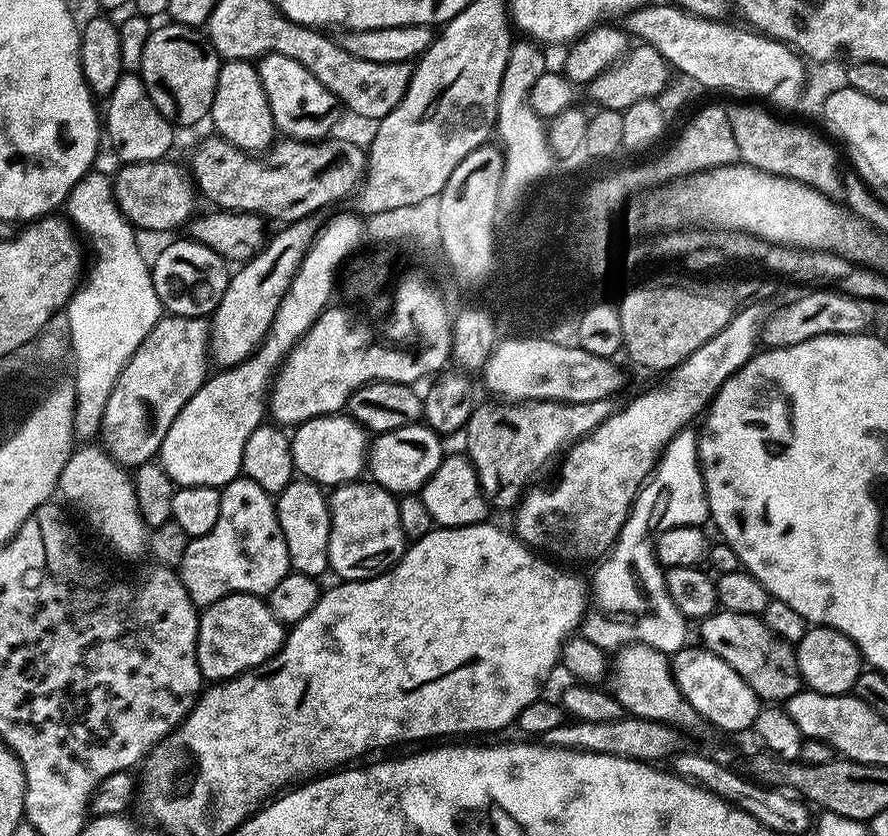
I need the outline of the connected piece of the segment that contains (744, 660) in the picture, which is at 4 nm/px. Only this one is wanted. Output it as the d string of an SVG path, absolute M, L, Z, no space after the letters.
M717 610L705 620L699 621L698 628L699 643L718 658L722 658L726 666L733 668L761 701L786 702L801 691L802 681L796 670L795 647L774 634L774 630L765 626L760 616Z

